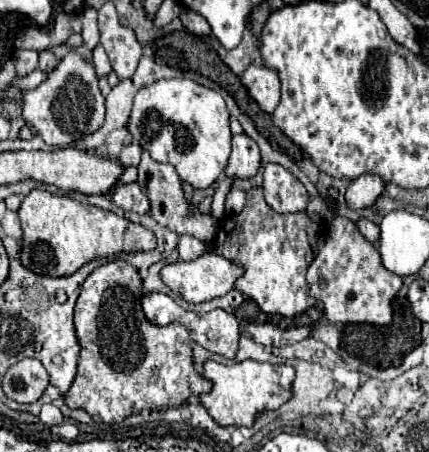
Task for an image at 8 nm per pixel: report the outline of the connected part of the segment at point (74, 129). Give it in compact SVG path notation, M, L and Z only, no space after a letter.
M71 50L41 86L23 92L23 118L51 146L69 146L97 132L105 120L105 98L97 86L95 66Z

